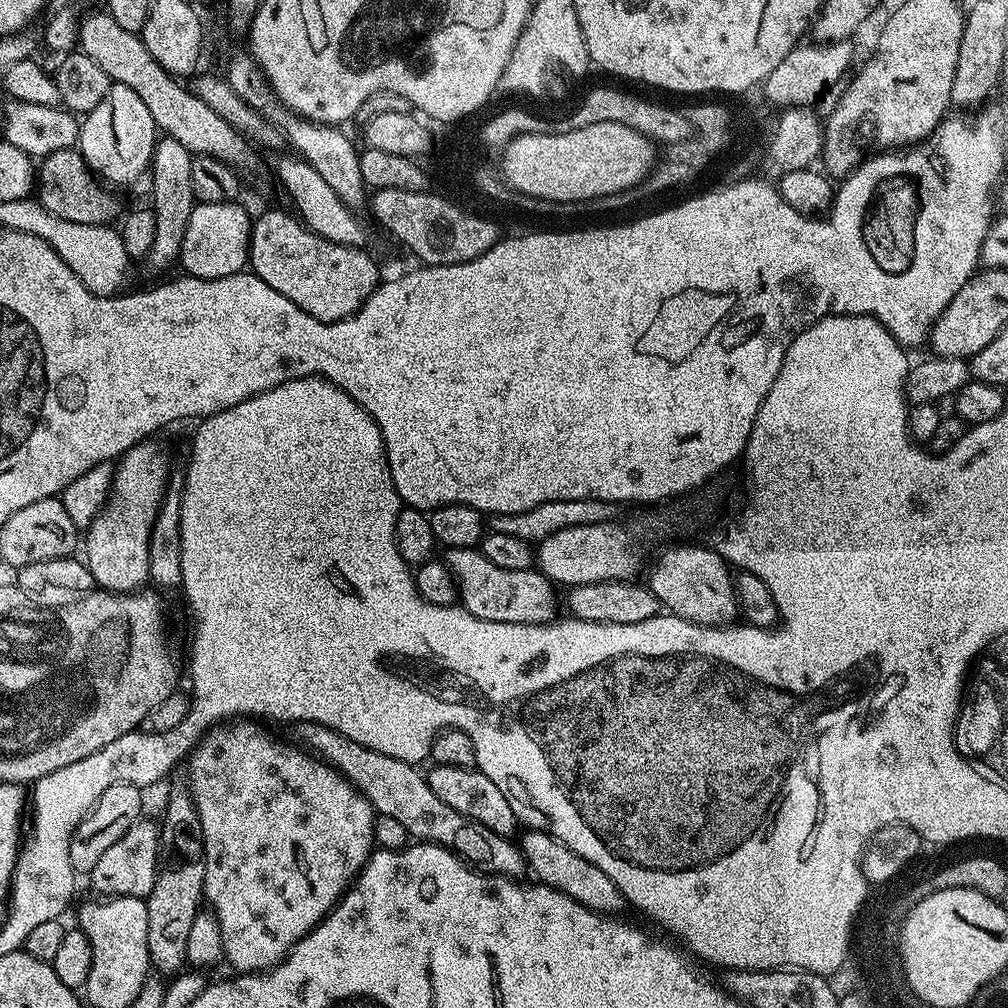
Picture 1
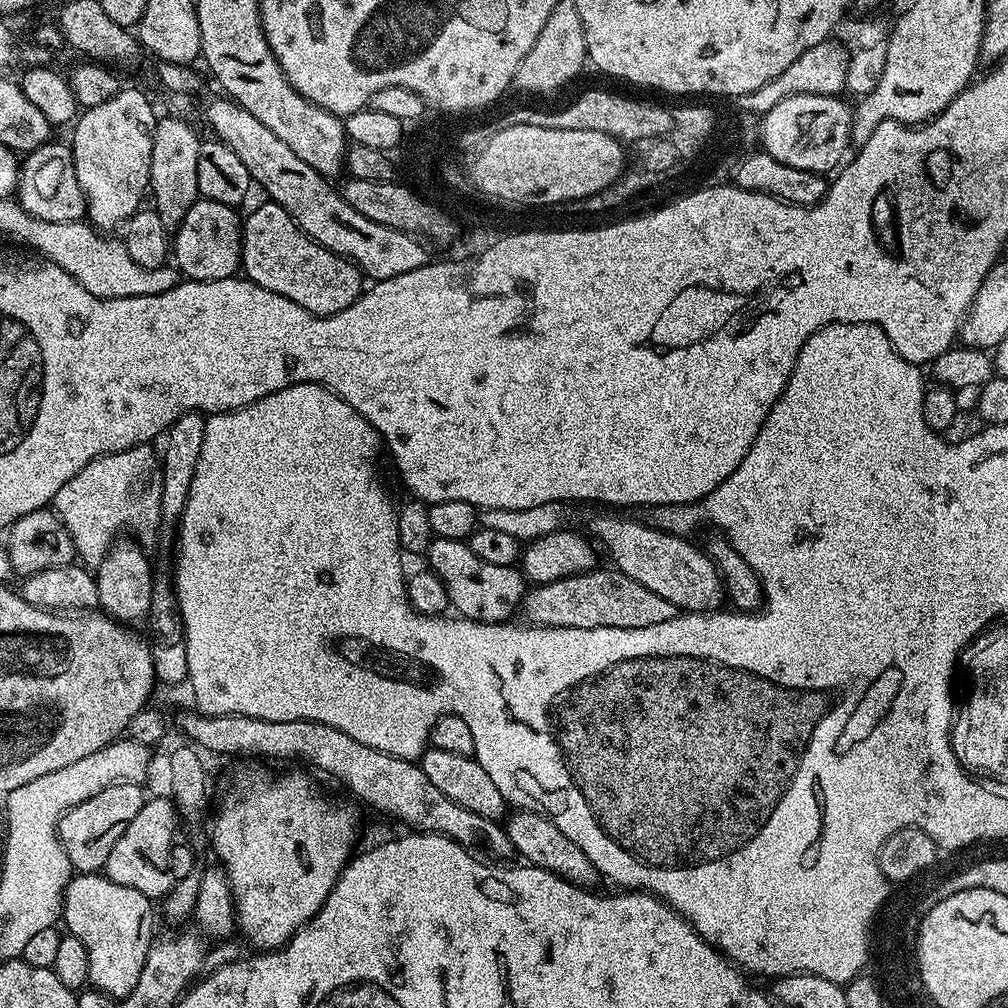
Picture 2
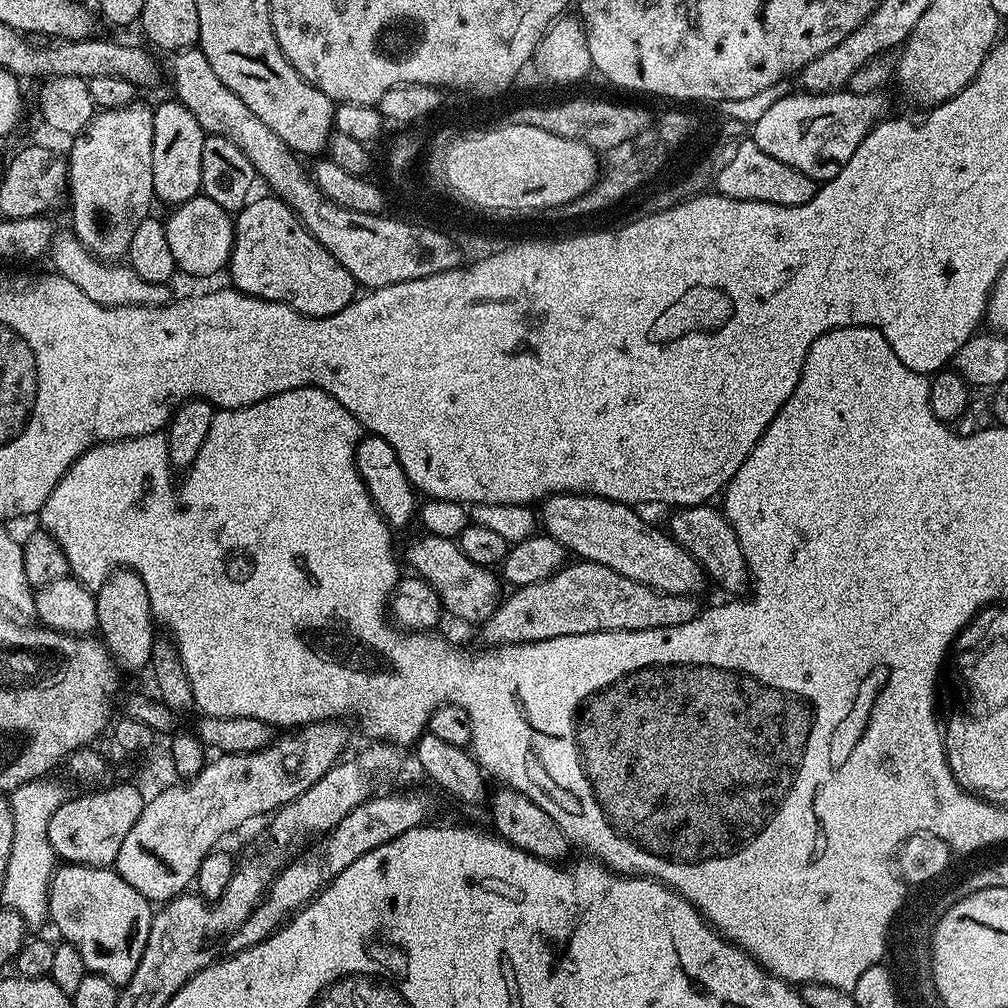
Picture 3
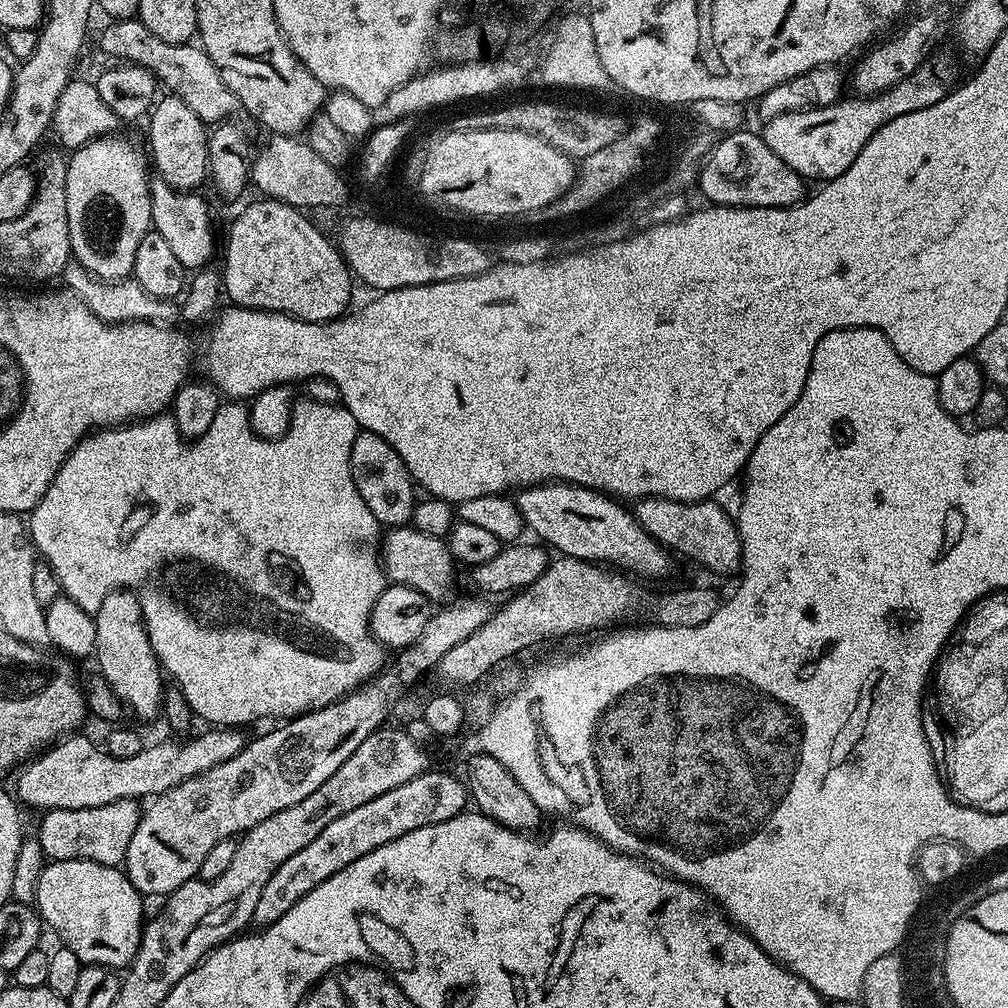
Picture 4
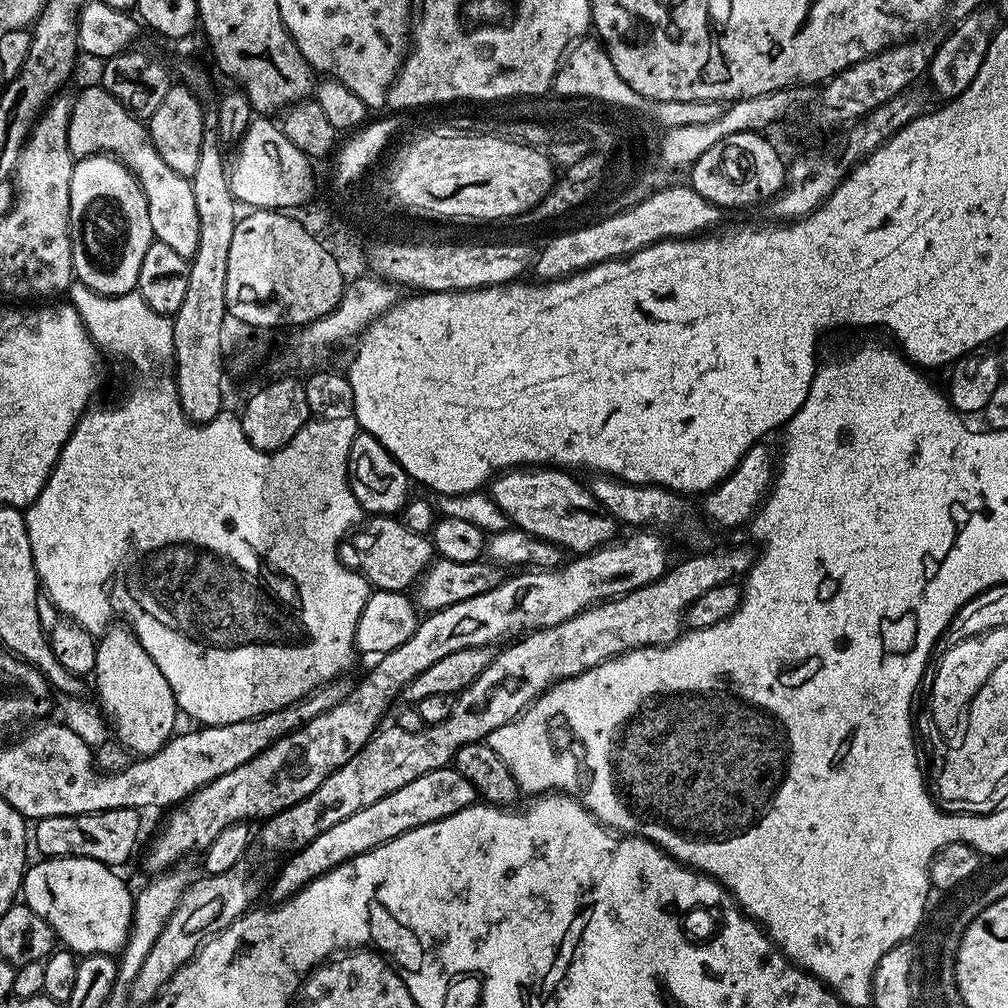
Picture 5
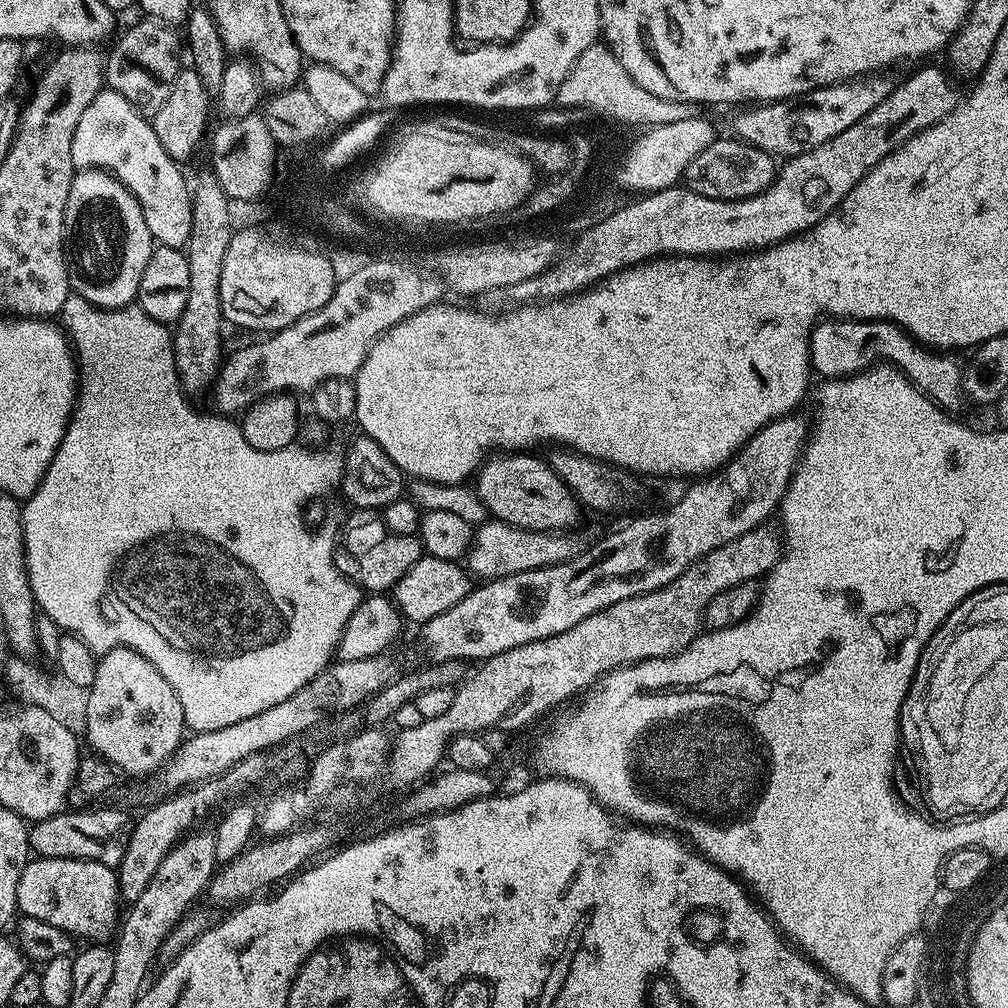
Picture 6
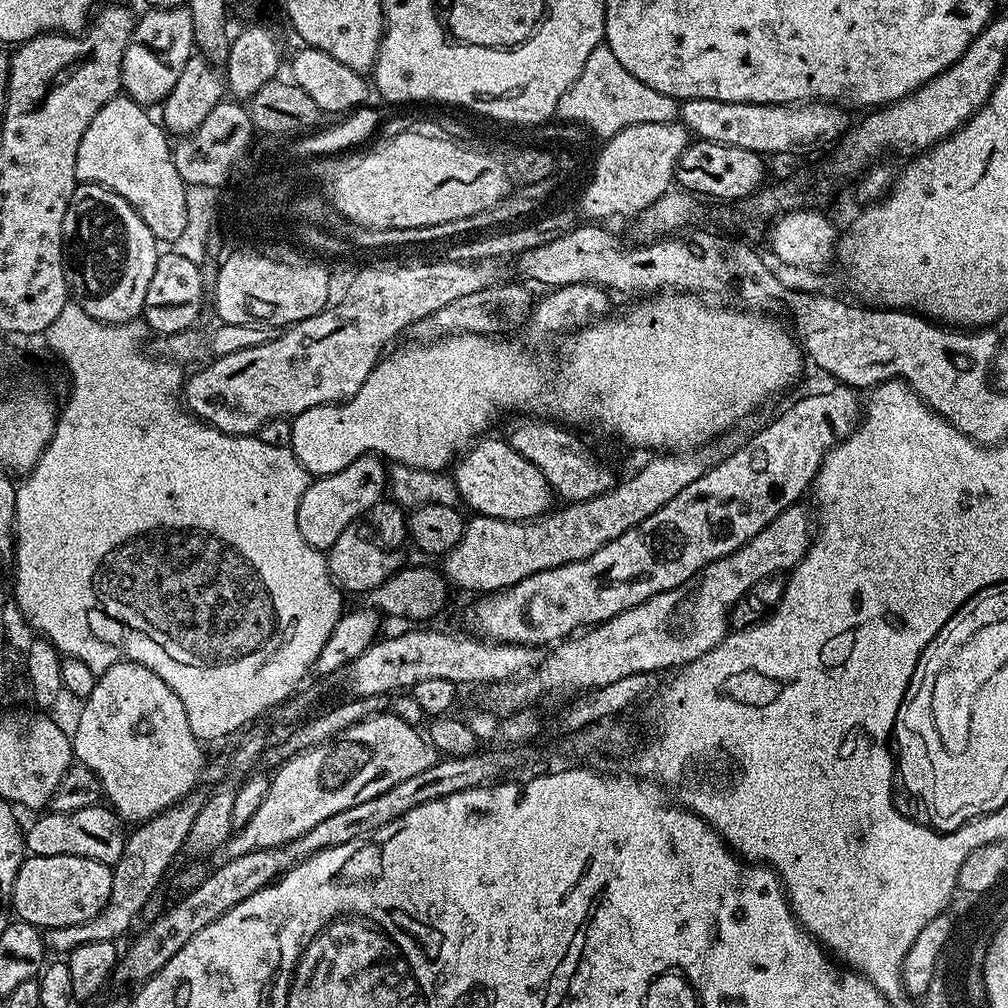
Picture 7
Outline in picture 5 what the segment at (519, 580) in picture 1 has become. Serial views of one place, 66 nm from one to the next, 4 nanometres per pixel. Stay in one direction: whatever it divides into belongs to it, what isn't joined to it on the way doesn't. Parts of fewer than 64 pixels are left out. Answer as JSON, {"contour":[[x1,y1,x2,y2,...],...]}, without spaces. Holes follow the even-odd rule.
{"contour":[[369,515,351,533,346,544,347,563,355,571,361,572,373,589,382,591,408,592,433,559,431,539,422,534,414,534,404,523,391,515]]}

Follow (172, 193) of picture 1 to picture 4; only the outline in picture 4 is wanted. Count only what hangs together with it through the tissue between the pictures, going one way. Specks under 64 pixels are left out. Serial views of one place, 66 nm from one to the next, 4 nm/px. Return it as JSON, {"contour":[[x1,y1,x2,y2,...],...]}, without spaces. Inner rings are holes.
{"contour":[[164,94,157,99,148,124,148,144,152,147,150,160,154,172,178,192,191,193,200,183,208,180,209,129,177,96],[152,120,152,121,151,121],[149,123,149,124,148,124],[153,160,153,161,152,161],[156,163,156,168,155,164]]}

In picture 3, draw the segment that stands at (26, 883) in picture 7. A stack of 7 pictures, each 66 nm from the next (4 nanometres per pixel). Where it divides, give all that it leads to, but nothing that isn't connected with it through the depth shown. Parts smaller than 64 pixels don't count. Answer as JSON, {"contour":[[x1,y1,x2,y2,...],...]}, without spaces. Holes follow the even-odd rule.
{"contour":[[65,863,57,867,48,892,48,920,60,931,59,939,74,945,82,954,85,969,117,986,130,982,138,962,142,962,146,938,150,938,154,908,149,900,112,868,91,868,85,864]]}

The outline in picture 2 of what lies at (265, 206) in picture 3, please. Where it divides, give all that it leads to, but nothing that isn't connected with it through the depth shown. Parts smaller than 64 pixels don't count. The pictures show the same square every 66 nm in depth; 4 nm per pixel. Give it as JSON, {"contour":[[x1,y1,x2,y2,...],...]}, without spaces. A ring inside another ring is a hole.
{"contour":[[265,202,242,220,240,268,247,279,298,302,315,316,333,316,360,297,361,269,351,260,323,248,300,229,282,206]]}

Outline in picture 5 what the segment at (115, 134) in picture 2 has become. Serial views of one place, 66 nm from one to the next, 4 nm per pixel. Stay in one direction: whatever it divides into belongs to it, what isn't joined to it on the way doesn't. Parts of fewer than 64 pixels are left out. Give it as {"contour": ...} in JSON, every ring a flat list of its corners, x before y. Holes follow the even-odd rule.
{"contour":[[101,154,75,161,70,174,72,271,75,279,103,296,136,291,142,258,153,242,146,194,121,160]]}

